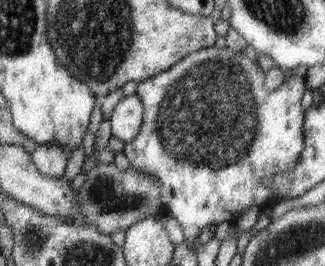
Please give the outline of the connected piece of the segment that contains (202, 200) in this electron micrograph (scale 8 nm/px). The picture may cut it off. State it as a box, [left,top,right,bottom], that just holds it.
[123,45,307,249]

